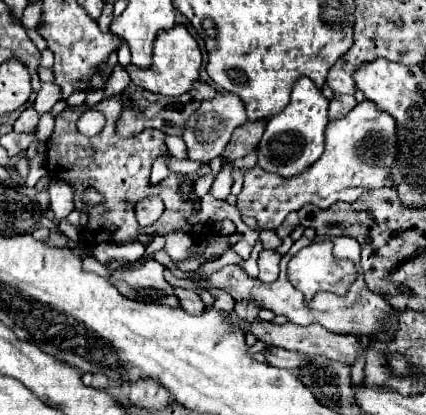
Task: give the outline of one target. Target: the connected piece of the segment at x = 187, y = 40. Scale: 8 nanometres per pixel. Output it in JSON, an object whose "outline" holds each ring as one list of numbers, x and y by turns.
{"outline":[[175,24,167,32,159,32,159,36,155,38,151,68,135,68,135,64,127,64,125,70,129,72,131,80,137,86,149,92,159,92,163,96,181,96,191,88,195,80,199,80,199,66,201,66,201,50,195,38,187,32,183,24]]}

